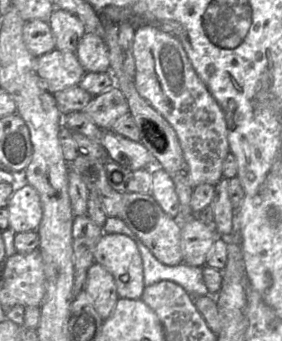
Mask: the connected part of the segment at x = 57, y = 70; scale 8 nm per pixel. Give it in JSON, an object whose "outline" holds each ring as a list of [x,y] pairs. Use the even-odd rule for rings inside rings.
{"outline":[[[54,49],[36,60],[36,73],[47,90],[54,94],[78,86],[86,73],[76,53]]]}

